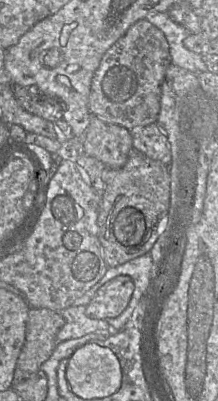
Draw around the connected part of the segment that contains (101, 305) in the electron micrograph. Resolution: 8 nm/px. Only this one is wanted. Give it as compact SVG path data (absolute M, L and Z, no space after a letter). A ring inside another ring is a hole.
M129 275L114 277L92 297L85 309L86 316L100 320L118 317L127 308L134 287L134 282Z

